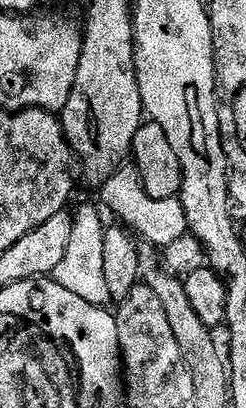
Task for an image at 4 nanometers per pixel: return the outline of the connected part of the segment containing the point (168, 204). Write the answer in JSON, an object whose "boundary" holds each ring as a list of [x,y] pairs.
{"boundary":[[[136,163],[121,164],[102,184],[99,193],[104,204],[118,217],[116,219],[154,248],[164,250],[188,233],[185,209],[180,197],[155,200],[154,197],[148,196],[145,186],[141,183],[141,173]]]}

